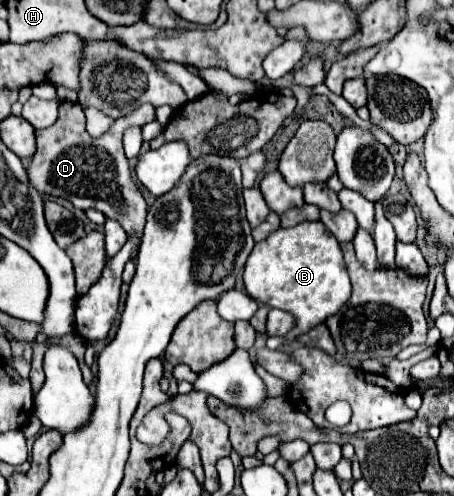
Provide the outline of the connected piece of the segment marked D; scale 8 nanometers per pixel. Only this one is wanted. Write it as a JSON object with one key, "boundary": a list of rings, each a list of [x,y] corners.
{"boundary":[[[61,101],[59,119],[51,127],[37,131],[37,151],[27,169],[31,185],[37,187],[39,193],[71,201],[77,209],[103,211],[105,217],[121,223],[127,237],[141,239],[147,217],[147,203],[131,179],[131,169],[123,153],[121,137],[127,127],[143,127],[149,121],[155,121],[155,107],[143,103],[137,107],[137,111],[115,119],[101,137],[91,137],[85,129],[85,113],[81,105]]]}

